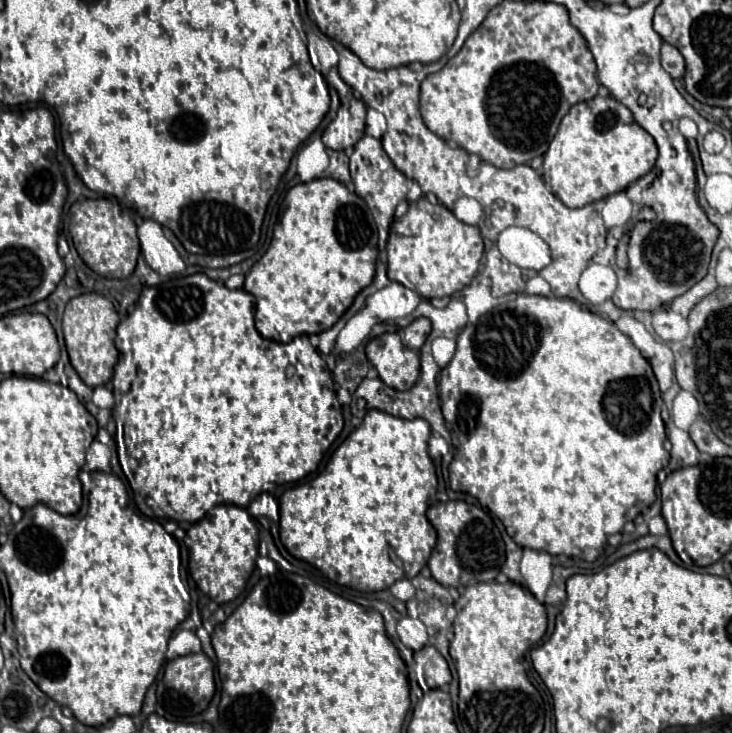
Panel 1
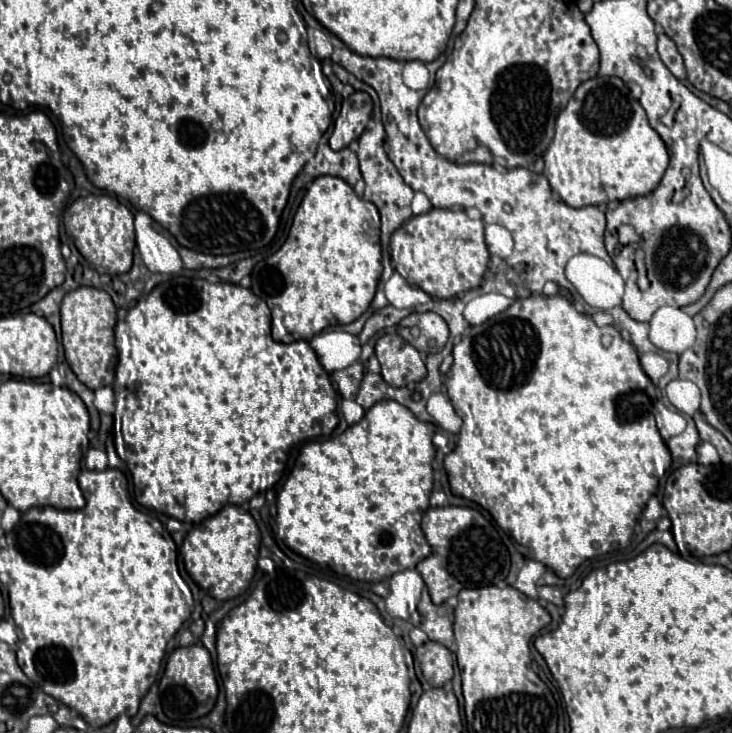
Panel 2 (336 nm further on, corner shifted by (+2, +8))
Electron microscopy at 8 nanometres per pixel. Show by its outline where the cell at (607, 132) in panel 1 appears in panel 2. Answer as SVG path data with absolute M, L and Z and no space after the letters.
M596 76L578 86L568 106L560 112L556 120L556 134L542 158L546 162L544 176L548 178L550 188L572 208L648 196L668 168L668 150L662 138L650 126L644 108L630 94L630 88L616 76Z

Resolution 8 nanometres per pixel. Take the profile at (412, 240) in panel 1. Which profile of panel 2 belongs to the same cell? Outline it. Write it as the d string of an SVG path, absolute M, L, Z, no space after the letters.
M434 208L428 214L420 214L410 218L408 222L404 222L390 240L390 254L392 254L392 264L394 270L404 276L404 280L408 280L408 284L422 288L426 294L430 294L432 298L456 298L462 292L480 288L482 284L482 276L488 268L490 262L490 254L484 242L484 222L482 220L472 220L464 210L442 210L442 208Z

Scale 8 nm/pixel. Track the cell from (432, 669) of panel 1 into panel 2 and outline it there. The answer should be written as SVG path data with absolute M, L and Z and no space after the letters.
M426 642L414 653L414 669L424 691L452 680L452 654L438 642Z

